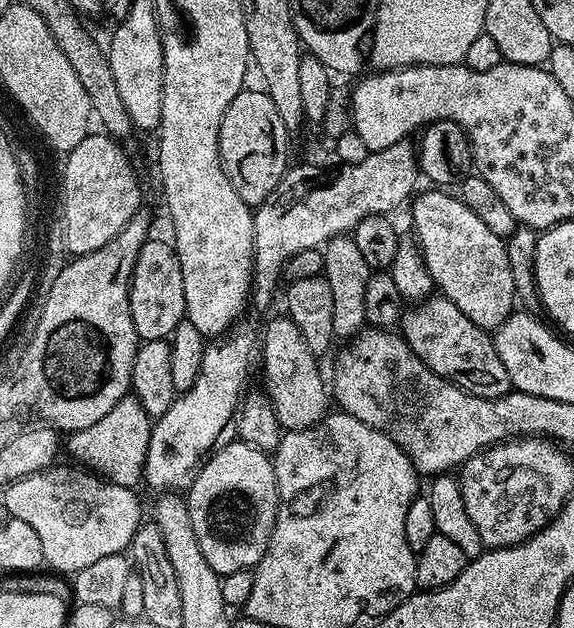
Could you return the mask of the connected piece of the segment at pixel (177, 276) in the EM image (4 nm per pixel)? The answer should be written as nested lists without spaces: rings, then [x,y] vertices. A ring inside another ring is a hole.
[[[147,239],[130,275],[130,313],[139,341],[167,339],[186,314],[184,274],[180,270],[178,254],[167,241],[165,244],[154,239]]]

